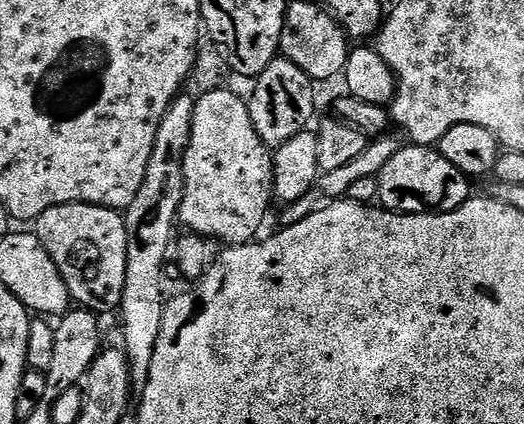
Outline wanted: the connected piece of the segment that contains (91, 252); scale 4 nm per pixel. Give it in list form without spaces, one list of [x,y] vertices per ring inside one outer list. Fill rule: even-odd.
[[[56,204],[35,221],[35,235],[43,242],[47,254],[51,254],[51,262],[59,266],[69,295],[78,305],[90,310],[100,309],[100,304],[113,309],[120,305],[123,286],[127,282],[127,226],[118,209],[94,204]]]

